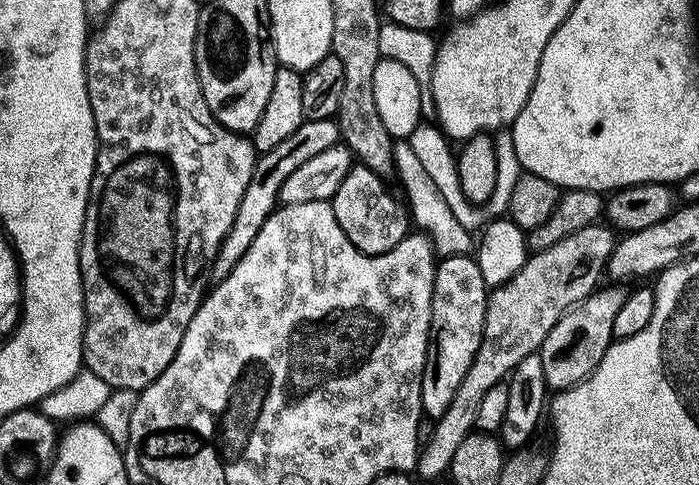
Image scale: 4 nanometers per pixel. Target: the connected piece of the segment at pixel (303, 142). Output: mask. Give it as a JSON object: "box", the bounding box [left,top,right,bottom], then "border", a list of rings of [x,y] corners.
{"box":[214,119,341,281],"border":[[[335,119],[324,121],[307,121],[291,138],[286,138],[282,146],[274,146],[274,150],[263,153],[257,159],[254,178],[246,190],[246,198],[242,198],[242,206],[238,210],[238,218],[230,230],[230,234],[224,239],[224,244],[220,247],[220,253],[216,255],[214,265],[215,279],[222,281],[246,258],[250,246],[254,246],[254,238],[262,234],[262,226],[278,211],[282,186],[294,175],[297,170],[302,170],[310,158],[318,158],[318,154],[323,154],[325,150],[330,150],[335,144],[341,143],[340,126]]]}

